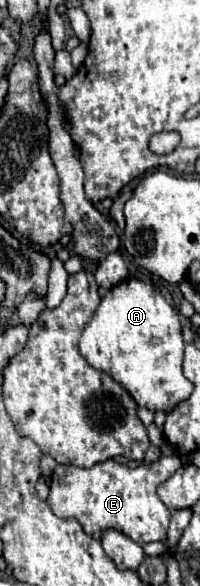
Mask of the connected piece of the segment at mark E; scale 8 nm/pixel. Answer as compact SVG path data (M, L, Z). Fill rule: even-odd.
M161 456L153 464L129 468L115 460L105 460L93 468L77 468L59 464L51 478L47 504L57 516L73 516L81 522L87 534L101 540L103 532L113 528L133 538L137 544L165 542L169 528L169 510L157 496L157 486L163 484L181 466L179 456Z

